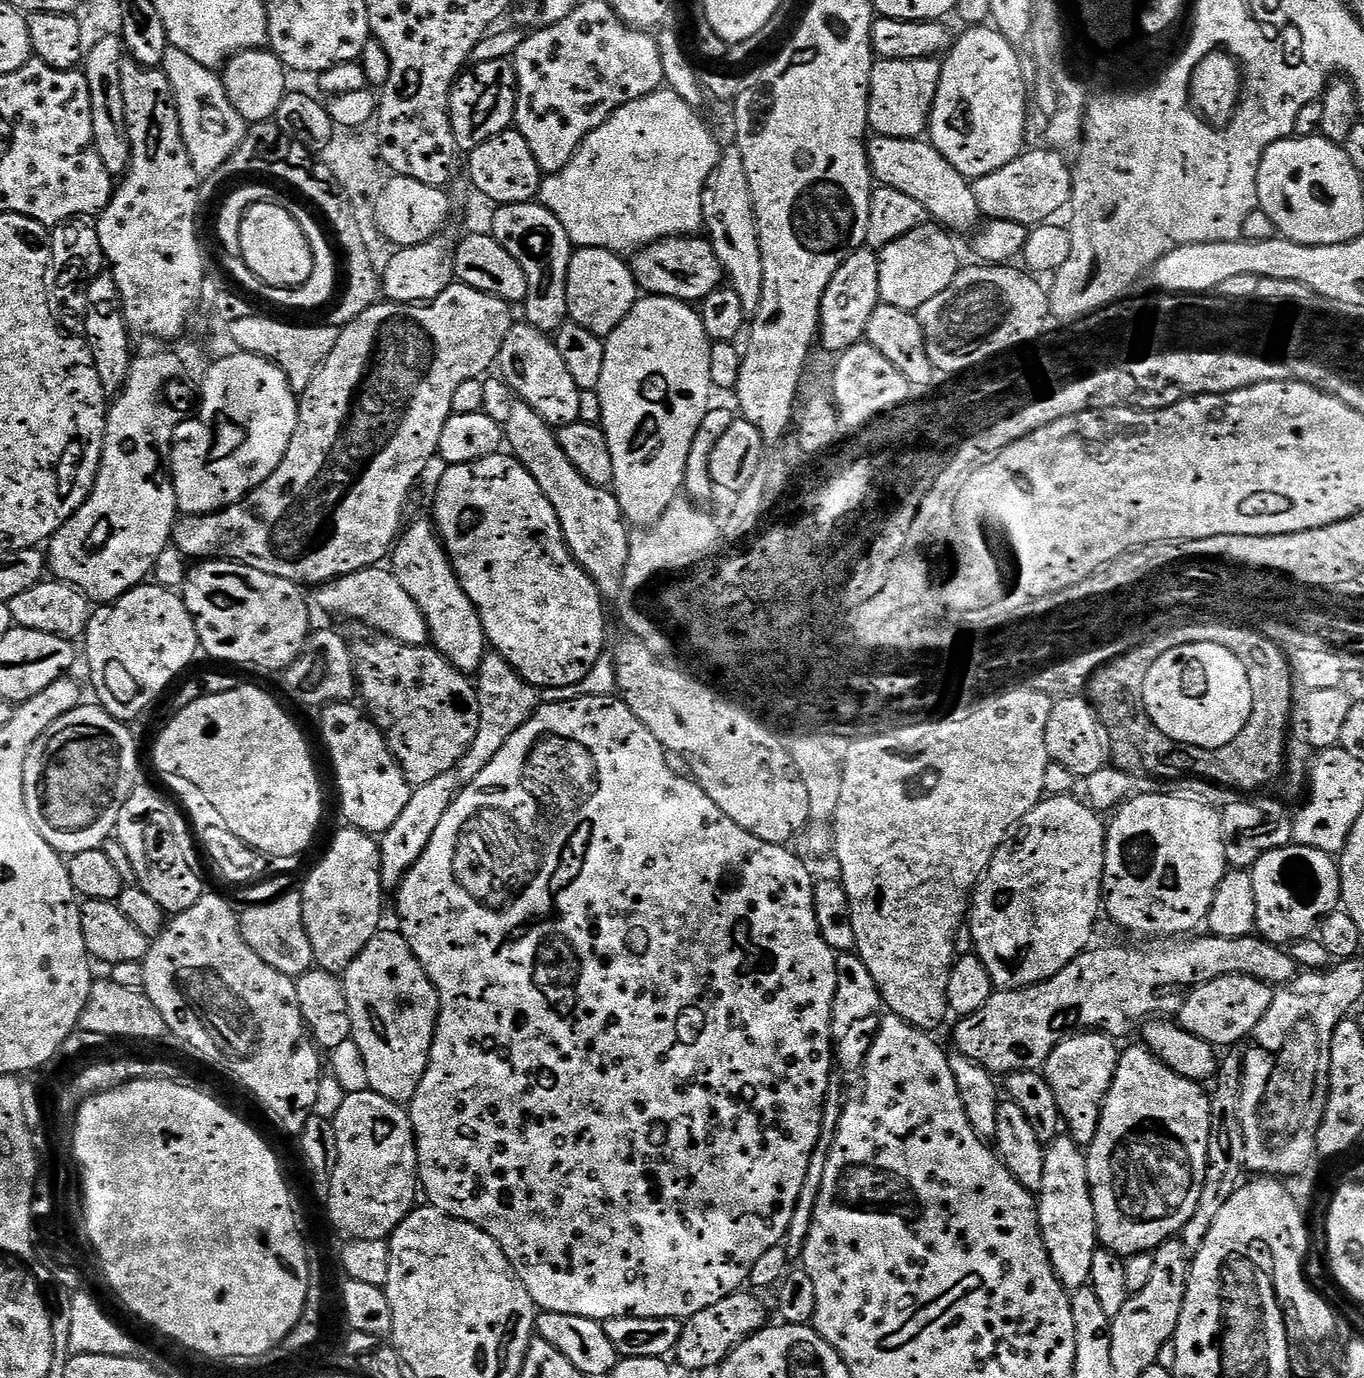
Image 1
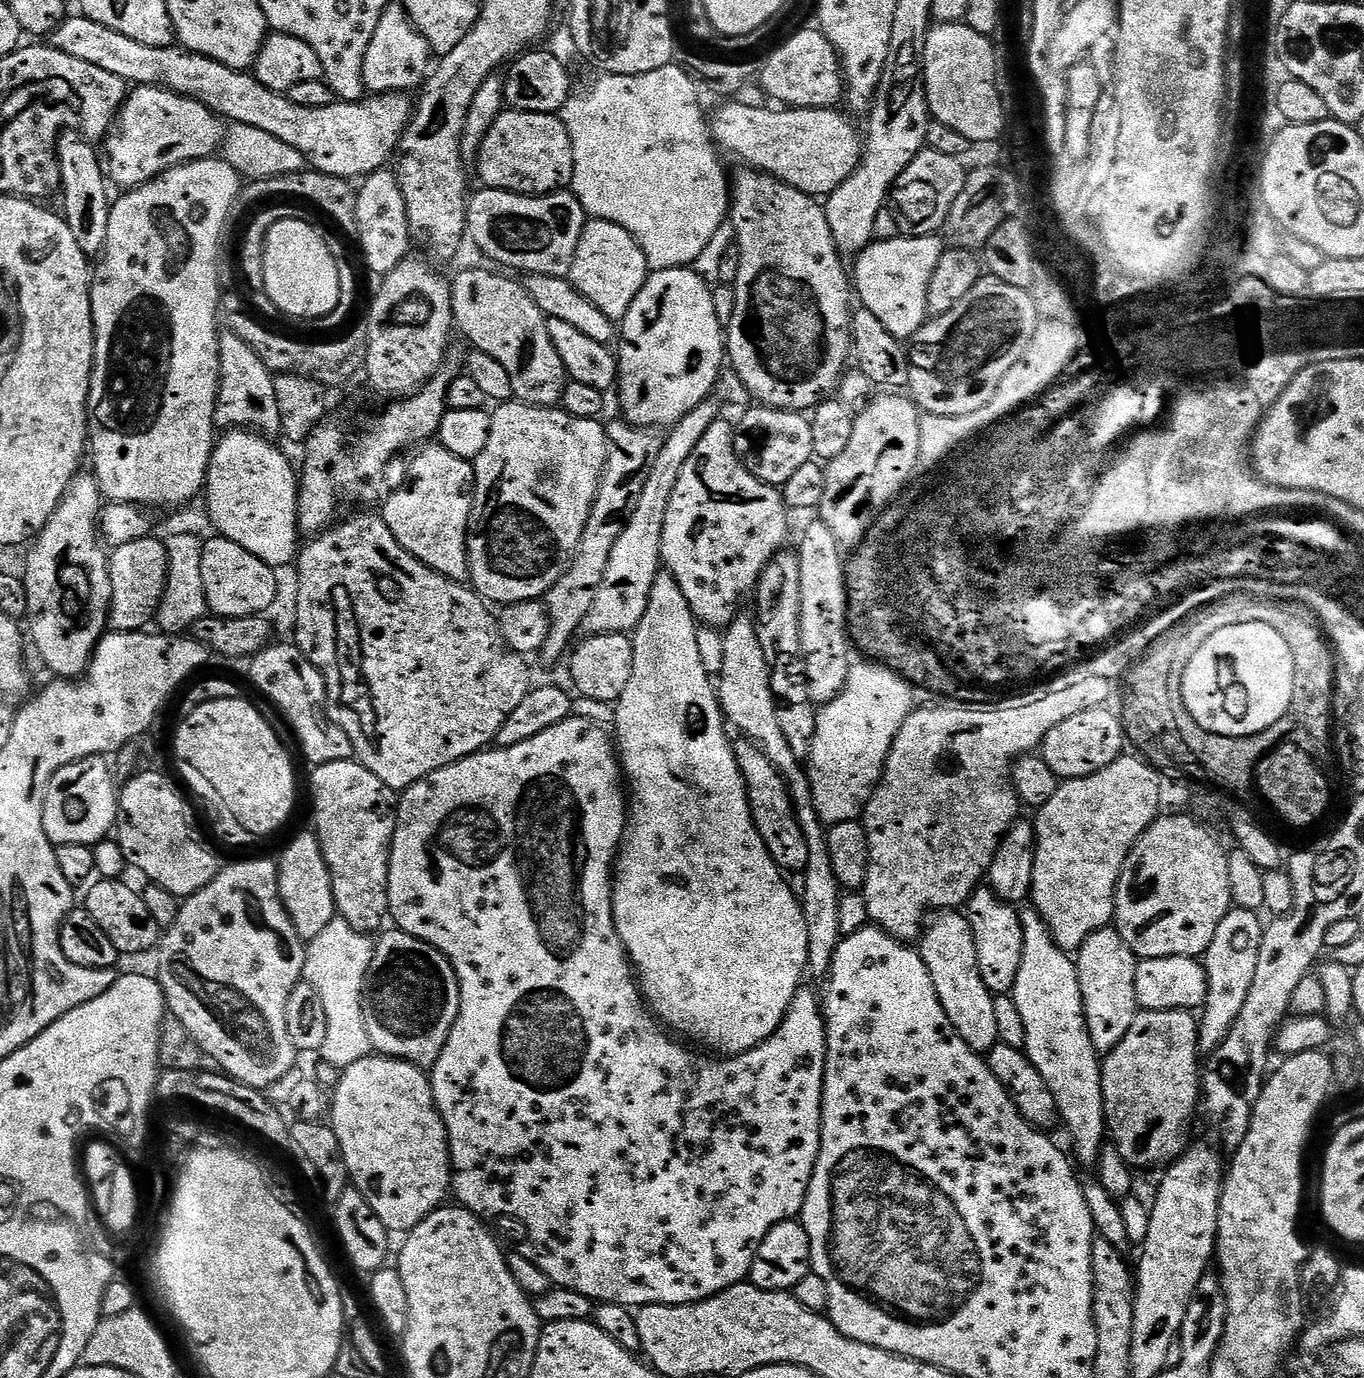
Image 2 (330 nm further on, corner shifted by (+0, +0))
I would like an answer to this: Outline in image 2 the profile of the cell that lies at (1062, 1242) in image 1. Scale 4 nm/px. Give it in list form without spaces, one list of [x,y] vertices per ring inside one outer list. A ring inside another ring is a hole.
[[[1025,907],[1020,912],[1020,921],[1024,935],[1022,966],[1018,966],[1018,978],[1010,995],[1012,1001],[1018,1006],[1018,1014],[1022,1014],[1022,1026],[1026,1026],[1026,1042],[1023,1049],[1028,1053],[1030,1062],[1034,1062],[1038,1074],[1042,1074],[1042,1078],[1046,1078],[1046,1086],[1050,1086],[1050,1094],[1054,1094],[1054,1102],[1060,1112],[1060,1120],[1068,1127],[1068,1136],[1072,1139],[1070,1152],[1075,1163],[1096,1166],[1100,1163],[1100,1150],[1106,1143],[1102,1056],[1101,1053],[1094,1050],[1094,1042],[1090,1042],[1090,1034],[1084,1017],[1082,990],[1078,986],[1076,962],[1069,953],[1062,951],[1056,945],[1048,930],[1048,925],[1037,914],[1035,908]]]

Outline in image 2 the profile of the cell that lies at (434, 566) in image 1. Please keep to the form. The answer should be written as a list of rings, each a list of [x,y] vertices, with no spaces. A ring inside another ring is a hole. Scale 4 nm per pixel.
[[[439,442],[429,443],[417,452],[420,453],[413,458],[412,469],[409,470],[404,485],[394,489],[384,504],[382,509],[384,521],[390,534],[394,534],[394,538],[398,538],[400,545],[410,554],[414,554],[418,562],[451,580],[467,581],[469,579],[468,523],[472,513],[471,495],[476,482],[475,467],[469,461],[450,454],[450,450],[443,448]]]

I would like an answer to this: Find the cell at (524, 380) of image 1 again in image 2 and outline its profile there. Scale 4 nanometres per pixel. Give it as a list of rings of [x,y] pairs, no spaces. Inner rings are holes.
[[[468,268],[451,277],[450,283],[455,327],[472,343],[475,351],[490,354],[490,358],[494,358],[494,362],[510,374],[513,397],[521,404],[535,404],[542,408],[559,405],[564,398],[564,385],[569,383],[568,371],[562,366],[562,358],[558,358],[558,350],[554,350],[554,342],[550,342],[548,320],[540,313],[538,306],[534,306],[524,287],[488,268]]]

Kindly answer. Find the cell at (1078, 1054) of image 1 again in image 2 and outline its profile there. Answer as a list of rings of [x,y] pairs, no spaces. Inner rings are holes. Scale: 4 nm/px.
[[[1109,926],[1090,934],[1080,951],[1075,953],[1074,959],[1090,1042],[1094,1042],[1096,1052],[1110,1053],[1118,1046],[1118,1042],[1122,1042],[1122,1038],[1126,1038],[1126,1030],[1134,1026],[1138,1011],[1134,990],[1138,958],[1132,953],[1130,946],[1126,946],[1115,927]]]

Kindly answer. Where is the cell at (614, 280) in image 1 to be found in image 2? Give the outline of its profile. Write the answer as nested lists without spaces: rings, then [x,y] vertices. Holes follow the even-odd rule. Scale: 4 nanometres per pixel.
[[[589,219],[584,225],[584,233],[578,242],[570,279],[572,284],[613,322],[623,321],[634,298],[648,281],[650,269],[646,256],[634,242],[634,238],[622,226],[605,220]]]

